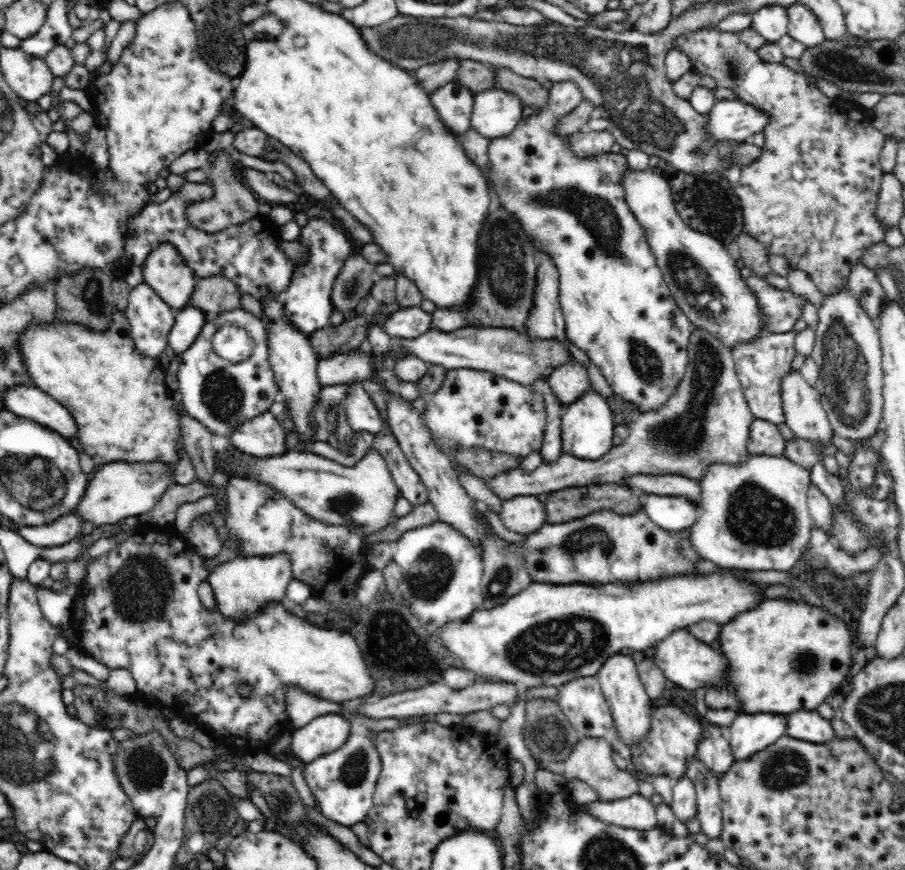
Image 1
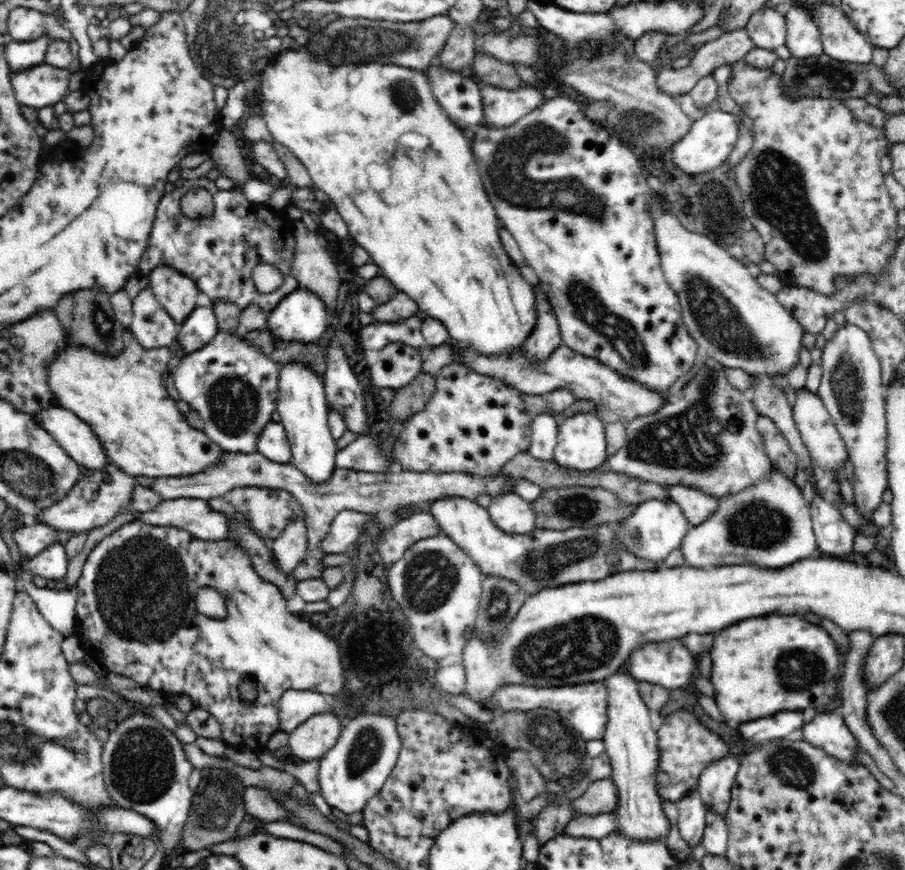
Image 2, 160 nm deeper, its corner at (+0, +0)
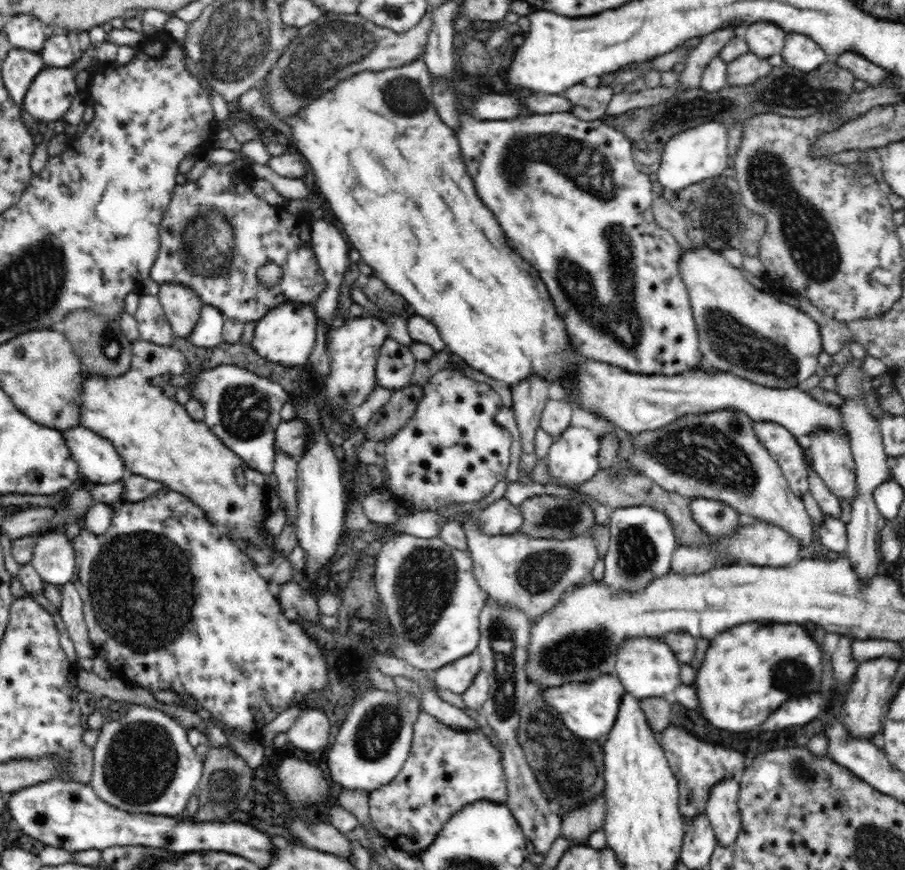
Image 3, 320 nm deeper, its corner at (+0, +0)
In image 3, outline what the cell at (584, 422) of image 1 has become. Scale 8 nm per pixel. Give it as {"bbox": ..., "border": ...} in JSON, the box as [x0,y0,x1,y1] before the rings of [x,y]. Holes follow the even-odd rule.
{"bbox":[544,426,600,488],"border":[[[568,426],[552,443],[544,459],[551,480],[559,486],[574,488],[588,482],[599,470],[600,437],[585,427]]]}

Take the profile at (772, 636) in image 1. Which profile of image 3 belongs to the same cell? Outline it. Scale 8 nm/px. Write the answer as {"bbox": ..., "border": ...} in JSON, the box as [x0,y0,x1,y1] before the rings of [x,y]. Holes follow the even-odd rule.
{"bbox":[696,624,833,732],"border":[[[740,624],[710,640],[704,664],[696,672],[700,714],[716,728],[750,732],[782,702],[811,692],[832,694],[833,674],[824,671],[824,651],[800,624]]]}

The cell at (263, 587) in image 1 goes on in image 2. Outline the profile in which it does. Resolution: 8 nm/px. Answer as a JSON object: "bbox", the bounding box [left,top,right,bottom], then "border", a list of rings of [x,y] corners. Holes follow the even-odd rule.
{"bbox":[272,519,308,575],"border":[[[292,519],[284,527],[280,538],[272,545],[272,559],[276,567],[286,575],[292,575],[295,568],[301,564],[308,547],[307,526],[305,519]]]}

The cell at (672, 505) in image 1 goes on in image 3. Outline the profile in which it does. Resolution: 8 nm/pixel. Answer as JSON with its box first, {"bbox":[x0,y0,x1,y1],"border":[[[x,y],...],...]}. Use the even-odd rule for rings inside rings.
{"bbox":[603,506,678,592],"border":[[[630,506],[611,510],[609,547],[604,556],[603,582],[613,590],[626,589],[640,592],[652,580],[664,576],[671,567],[671,558],[678,546],[670,519],[661,511],[649,506]]]}

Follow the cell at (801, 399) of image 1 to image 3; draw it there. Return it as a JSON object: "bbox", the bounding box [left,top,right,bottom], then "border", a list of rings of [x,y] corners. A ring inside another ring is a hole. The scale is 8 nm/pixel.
{"bbox":[805,430,856,503],"border":[[[818,430],[808,434],[805,443],[817,475],[837,497],[851,503],[856,496],[856,463],[848,440],[839,432]]]}

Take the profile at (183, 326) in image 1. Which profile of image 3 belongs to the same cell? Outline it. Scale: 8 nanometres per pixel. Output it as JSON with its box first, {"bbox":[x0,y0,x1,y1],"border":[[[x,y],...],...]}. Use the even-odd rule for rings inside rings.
{"bbox":[188,305,226,348],"border":[[[204,305],[192,335],[188,338],[196,347],[212,348],[223,341],[223,325],[226,316],[216,307]]]}

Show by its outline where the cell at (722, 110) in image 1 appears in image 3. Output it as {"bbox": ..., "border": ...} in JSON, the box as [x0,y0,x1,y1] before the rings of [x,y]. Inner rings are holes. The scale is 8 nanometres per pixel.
{"bbox":[657,120,729,192],"border":[[[719,120],[705,121],[696,128],[688,128],[686,132],[676,134],[664,147],[657,168],[657,181],[666,192],[676,192],[690,184],[722,174],[729,165],[728,141],[727,128]]]}

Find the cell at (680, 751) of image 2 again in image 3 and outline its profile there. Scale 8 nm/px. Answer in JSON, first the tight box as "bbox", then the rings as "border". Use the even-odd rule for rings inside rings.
{"bbox":[659,725,745,820],"border":[[[676,725],[664,728],[659,741],[679,785],[679,812],[684,820],[694,819],[701,812],[705,814],[710,789],[725,779],[732,779],[737,770],[745,769],[745,759],[740,752],[714,746],[712,742],[702,742],[702,738]]]}

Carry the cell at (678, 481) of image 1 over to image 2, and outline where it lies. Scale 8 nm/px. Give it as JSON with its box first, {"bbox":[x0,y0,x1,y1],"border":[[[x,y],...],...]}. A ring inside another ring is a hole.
{"bbox":[664,485,718,526],"border":[[[667,485],[664,487],[668,491],[669,498],[680,506],[692,526],[708,520],[708,517],[712,516],[712,512],[716,512],[716,508],[718,508],[716,497],[694,487]]]}

